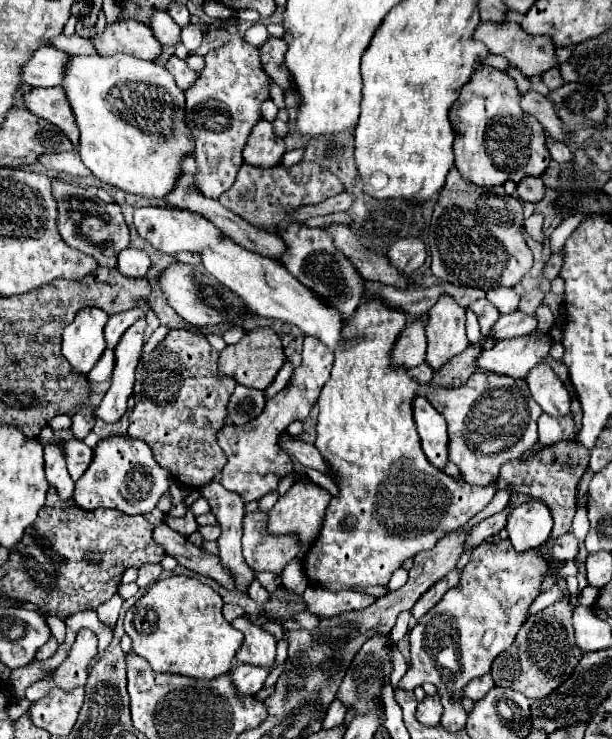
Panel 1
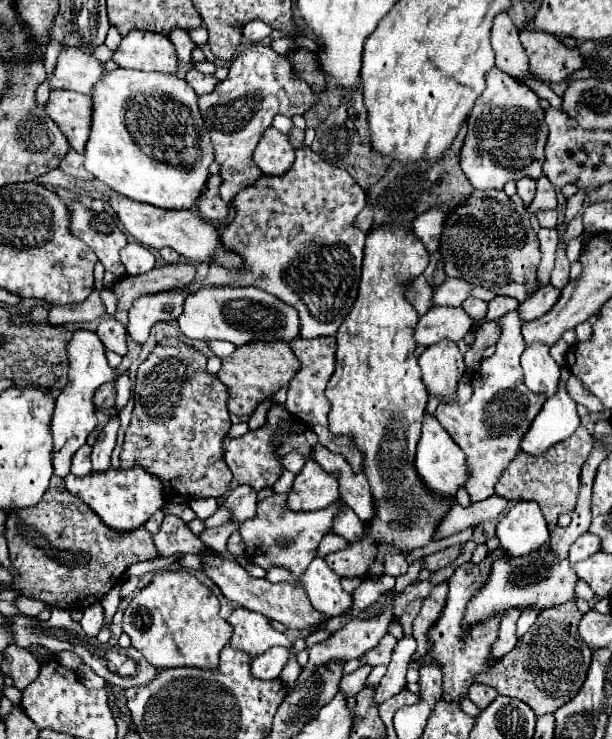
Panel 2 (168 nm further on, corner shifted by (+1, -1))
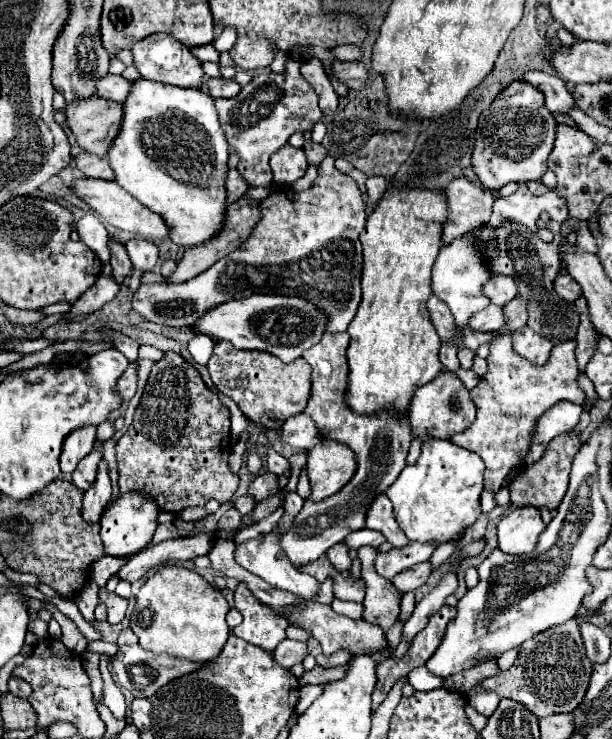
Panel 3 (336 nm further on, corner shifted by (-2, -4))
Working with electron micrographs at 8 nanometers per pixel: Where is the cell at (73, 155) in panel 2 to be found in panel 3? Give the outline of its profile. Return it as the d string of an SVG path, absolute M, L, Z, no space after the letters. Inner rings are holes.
M82 152L76 158L76 168L86 176L86 178L102 178L102 180L114 180L112 170L108 168L108 162L104 158L98 158L94 154Z

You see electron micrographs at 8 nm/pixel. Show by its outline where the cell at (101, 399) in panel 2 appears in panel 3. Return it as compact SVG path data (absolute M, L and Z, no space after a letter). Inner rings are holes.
M130 364L128 370L118 378L116 382L116 394L122 398L122 400L130 400L136 392L136 368Z

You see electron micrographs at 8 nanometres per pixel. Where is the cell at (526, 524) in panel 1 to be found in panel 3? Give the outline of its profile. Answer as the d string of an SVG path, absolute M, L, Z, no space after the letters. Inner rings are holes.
M516 506L498 522L498 548L506 554L530 554L546 524L534 506Z

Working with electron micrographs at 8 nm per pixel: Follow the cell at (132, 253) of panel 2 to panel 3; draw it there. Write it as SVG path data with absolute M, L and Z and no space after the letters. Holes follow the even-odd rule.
M132 238L126 242L126 250L132 260L132 270L150 272L158 262L158 248L156 248L156 244L152 244L148 240Z

